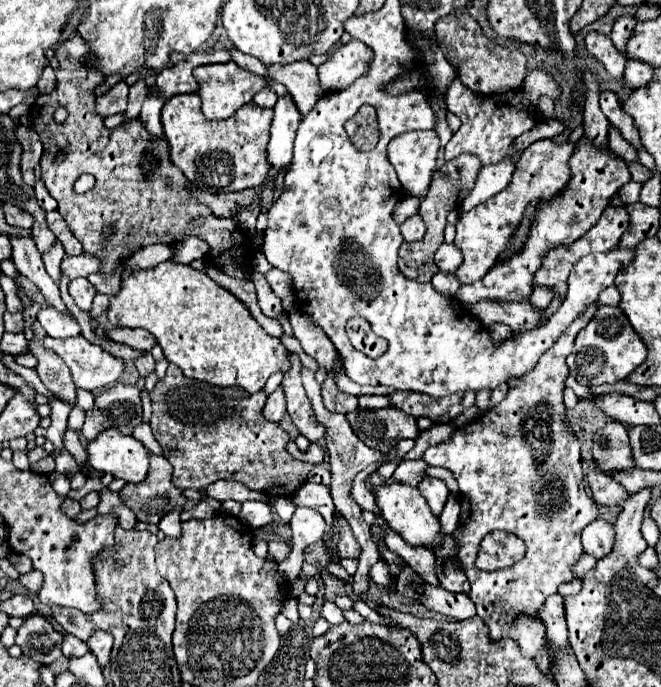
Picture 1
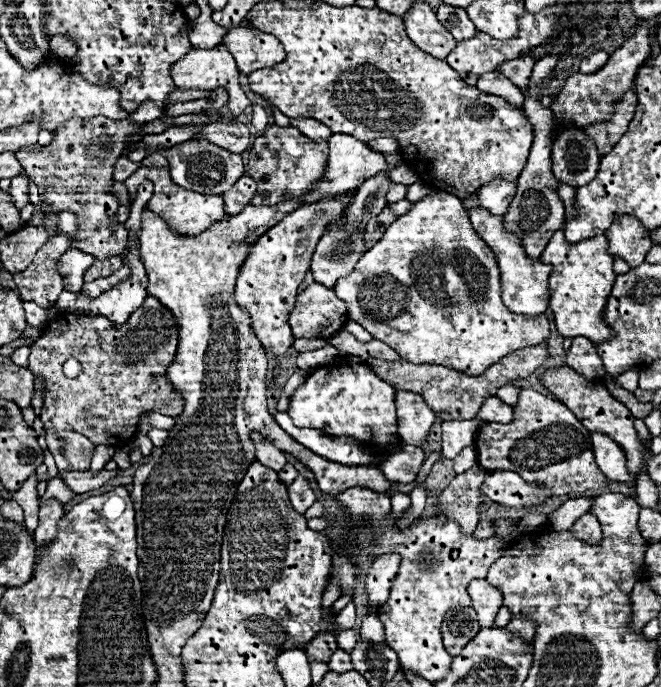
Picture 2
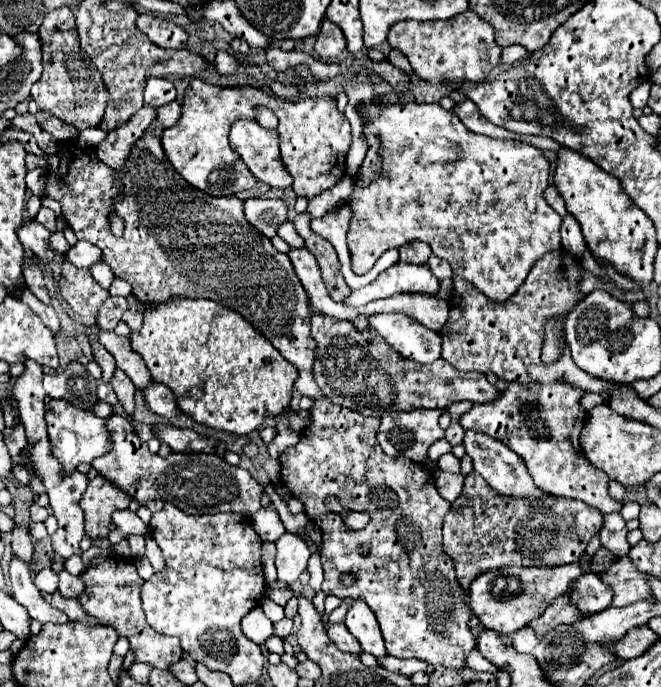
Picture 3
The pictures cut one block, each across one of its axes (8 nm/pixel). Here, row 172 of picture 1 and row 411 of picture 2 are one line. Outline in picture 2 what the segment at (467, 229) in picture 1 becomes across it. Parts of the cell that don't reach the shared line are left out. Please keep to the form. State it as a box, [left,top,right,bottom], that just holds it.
[474,390,606,496]

